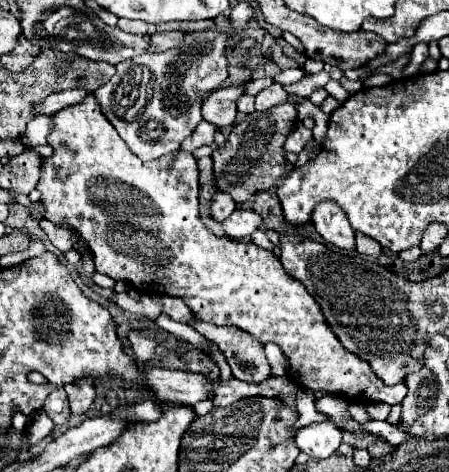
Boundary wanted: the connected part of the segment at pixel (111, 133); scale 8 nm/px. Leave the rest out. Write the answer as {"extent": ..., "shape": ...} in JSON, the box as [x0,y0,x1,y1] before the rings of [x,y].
{"extent":[37,94,407,404],"shape":[[[91,94],[85,96],[83,102],[73,104],[69,108],[63,108],[57,114],[53,114],[51,118],[53,118],[53,130],[47,136],[47,144],[53,148],[53,156],[41,160],[41,176],[39,176],[39,182],[37,182],[37,190],[41,192],[41,204],[45,206],[45,218],[49,222],[53,222],[53,224],[71,226],[87,242],[87,246],[89,246],[89,250],[93,254],[93,262],[95,262],[95,270],[97,272],[111,276],[115,282],[117,280],[127,280],[139,292],[147,292],[149,290],[149,292],[155,292],[155,294],[177,296],[189,306],[193,316],[203,320],[203,322],[211,322],[211,324],[219,324],[219,326],[233,324],[233,326],[239,326],[241,330],[257,336],[261,342],[275,342],[283,350],[283,354],[287,356],[287,360],[289,360],[287,376],[297,386],[303,386],[307,390],[321,390],[321,392],[327,392],[327,394],[337,394],[337,396],[343,396],[343,398],[355,400],[355,402],[371,400],[371,402],[397,404],[397,402],[401,402],[405,398],[405,392],[407,392],[405,384],[395,384],[395,386],[381,384],[381,380],[377,380],[377,376],[369,368],[369,364],[365,364],[363,360],[357,360],[357,356],[353,356],[351,352],[345,352],[345,348],[341,348],[339,340],[333,336],[333,330],[329,328],[329,324],[325,324],[325,318],[321,316],[321,310],[317,308],[317,302],[313,300],[313,296],[309,296],[305,292],[305,288],[301,284],[297,284],[297,280],[285,276],[285,270],[281,268],[281,262],[279,262],[279,258],[273,256],[273,252],[267,252],[267,250],[263,250],[263,248],[259,248],[255,244],[245,244],[245,242],[237,242],[237,240],[229,240],[229,238],[217,238],[215,234],[211,234],[203,226],[203,222],[199,218],[199,200],[197,200],[197,194],[199,194],[199,170],[197,170],[197,160],[193,158],[193,154],[177,150],[177,152],[169,152],[169,154],[165,154],[165,156],[161,156],[161,158],[157,158],[153,162],[141,162],[137,156],[133,156],[133,152],[121,140],[117,130],[111,126],[111,122],[103,116],[99,102]]]}

